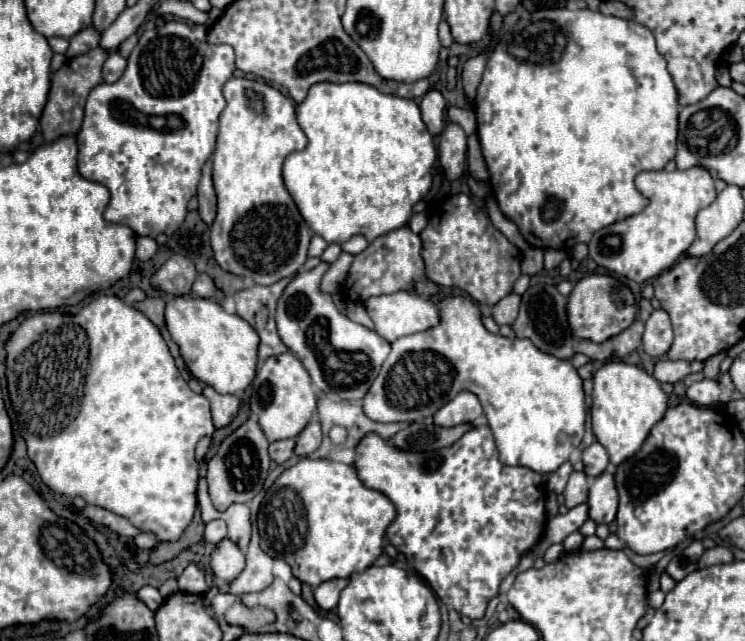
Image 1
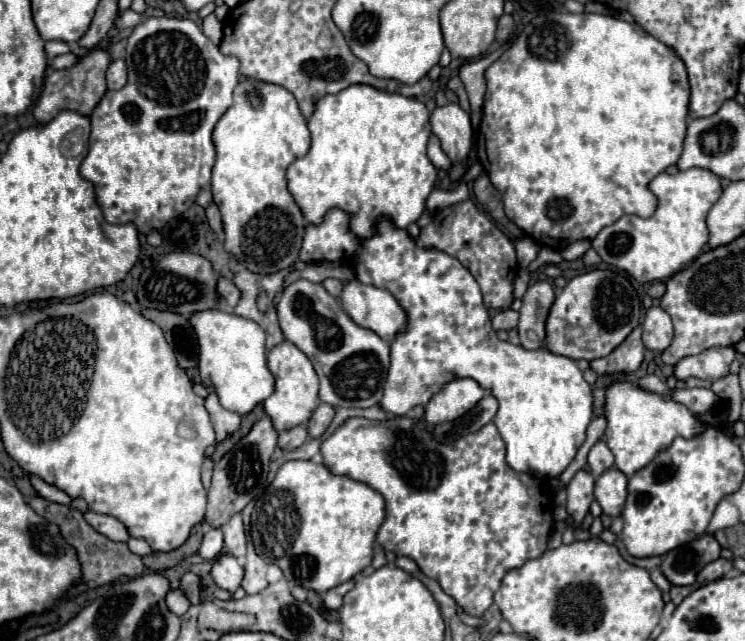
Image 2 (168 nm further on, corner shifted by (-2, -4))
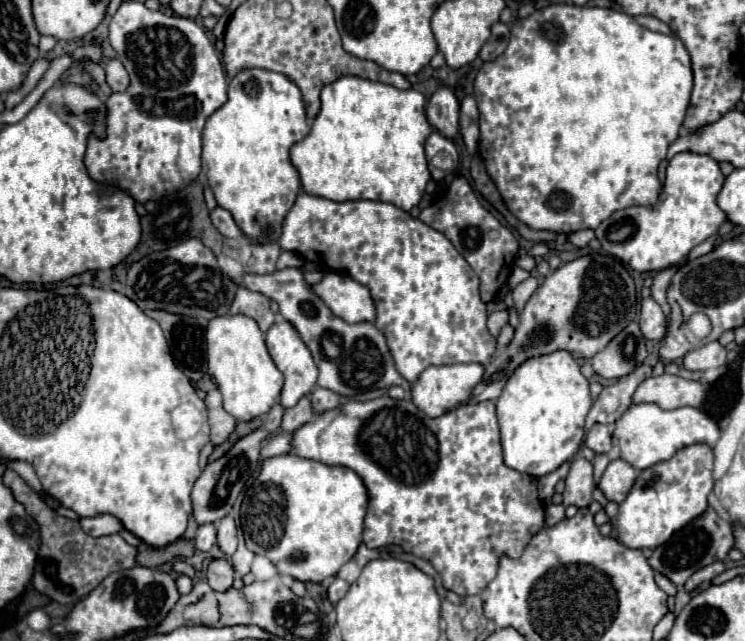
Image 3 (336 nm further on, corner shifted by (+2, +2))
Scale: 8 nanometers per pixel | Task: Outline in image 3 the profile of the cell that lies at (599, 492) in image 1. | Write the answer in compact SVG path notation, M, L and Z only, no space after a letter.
M617 458L617 460L611 460L609 466L605 468L605 472L599 480L599 488L603 490L607 500L621 504L623 498L627 496L627 492L631 490L635 478L637 478L637 470L631 464Z

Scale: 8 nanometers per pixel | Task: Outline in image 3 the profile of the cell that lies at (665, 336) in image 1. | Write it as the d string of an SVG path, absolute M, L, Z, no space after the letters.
M643 298L639 312L639 326L647 340L661 340L667 332L665 316L653 298Z

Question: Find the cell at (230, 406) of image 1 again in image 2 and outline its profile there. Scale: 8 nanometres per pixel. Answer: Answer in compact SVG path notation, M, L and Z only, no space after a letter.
M211 392L207 398L205 398L205 408L211 416L211 422L213 422L213 428L215 428L215 434L217 434L217 442L225 440L227 436L231 436L233 432L239 430L239 424L241 424L241 416L235 414L235 412L229 412L225 410L221 404L219 404L219 398L215 392Z

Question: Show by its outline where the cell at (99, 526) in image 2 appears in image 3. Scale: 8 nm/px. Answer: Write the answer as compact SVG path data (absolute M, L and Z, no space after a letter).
M99 514L93 518L89 516L89 518L81 518L79 522L81 522L81 528L91 536L109 536L123 530L123 524L111 514Z

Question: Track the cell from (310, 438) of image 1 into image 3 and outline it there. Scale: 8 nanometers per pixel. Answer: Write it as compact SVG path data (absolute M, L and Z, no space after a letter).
M325 388L313 390L309 398L311 398L315 414L323 414L323 410L333 410L335 406L339 406L339 400L341 400L339 394L335 394L331 390L325 390Z

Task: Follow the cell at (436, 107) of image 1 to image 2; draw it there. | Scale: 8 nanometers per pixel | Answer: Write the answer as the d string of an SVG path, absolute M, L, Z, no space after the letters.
M431 136L429 138L429 148L427 148L427 156L429 156L429 160L433 162L433 166L435 168L439 168L439 170L451 170L451 160L447 158L447 154L441 150L441 144L439 144L439 140L435 138L435 136Z

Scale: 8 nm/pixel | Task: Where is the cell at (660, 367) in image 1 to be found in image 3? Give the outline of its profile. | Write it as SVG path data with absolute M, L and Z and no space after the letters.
M709 342L699 350L691 350L683 356L683 368L687 370L709 370L727 364L727 350L719 342Z

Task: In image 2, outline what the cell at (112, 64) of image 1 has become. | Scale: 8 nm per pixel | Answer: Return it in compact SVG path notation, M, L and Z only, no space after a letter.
M113 60L107 68L107 86L109 90L119 90L127 84L127 68L123 60Z

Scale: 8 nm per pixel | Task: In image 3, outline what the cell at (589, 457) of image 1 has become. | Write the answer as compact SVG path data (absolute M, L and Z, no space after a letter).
M595 424L591 428L591 432L587 434L585 440L587 448L591 448L595 454L609 454L611 446L613 446L613 438L611 438L611 428L605 424Z

